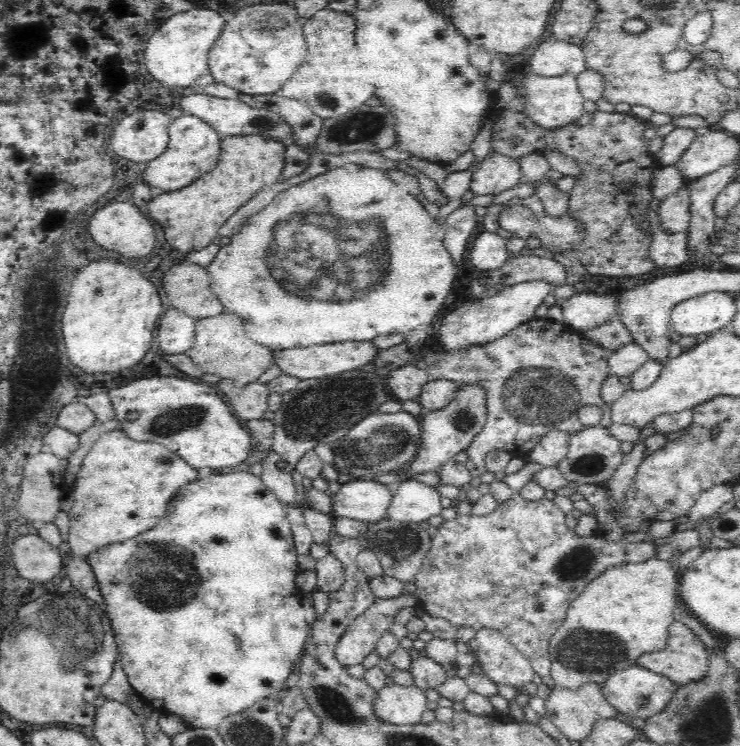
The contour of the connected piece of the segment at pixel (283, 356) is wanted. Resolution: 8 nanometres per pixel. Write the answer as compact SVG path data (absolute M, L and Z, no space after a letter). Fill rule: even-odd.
M344 341L341 343L319 344L304 348L287 348L272 351L274 364L283 374L302 380L322 379L323 377L337 376L342 372L372 364L375 356L380 352L371 343L358 341Z

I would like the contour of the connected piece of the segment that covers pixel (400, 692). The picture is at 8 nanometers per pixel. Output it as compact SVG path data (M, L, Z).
M386 685L378 691L374 702L374 713L378 719L397 725L415 725L422 720L422 713L428 708L429 700L424 689L418 685Z

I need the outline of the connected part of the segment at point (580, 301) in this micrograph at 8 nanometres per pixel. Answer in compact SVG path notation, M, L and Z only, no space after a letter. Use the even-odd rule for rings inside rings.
M580 293L559 301L563 322L571 330L589 331L619 316L619 296Z

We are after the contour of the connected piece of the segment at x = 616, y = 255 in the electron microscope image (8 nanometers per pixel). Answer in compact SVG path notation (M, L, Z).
M514 108L498 109L493 119L493 133L491 134L492 152L500 153L519 159L530 153L542 153L544 150L555 150L564 156L572 157L582 169L582 174L576 177L575 184L569 198L568 212L572 217L584 223L586 236L573 251L585 269L592 275L604 274L606 276L638 276L648 274L655 266L649 257L649 248L652 240L652 231L640 230L632 215L628 213L630 206L636 206L646 216L650 206L652 194L652 180L654 169L660 166L656 155L648 151L648 142L643 139L646 126L640 119L628 113L614 112L587 112L572 124L552 130L536 124L527 114L515 111Z

